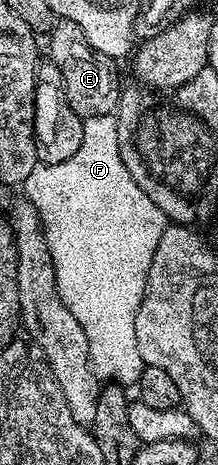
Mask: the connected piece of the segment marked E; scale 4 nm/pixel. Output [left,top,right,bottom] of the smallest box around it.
[47,19,122,118]

